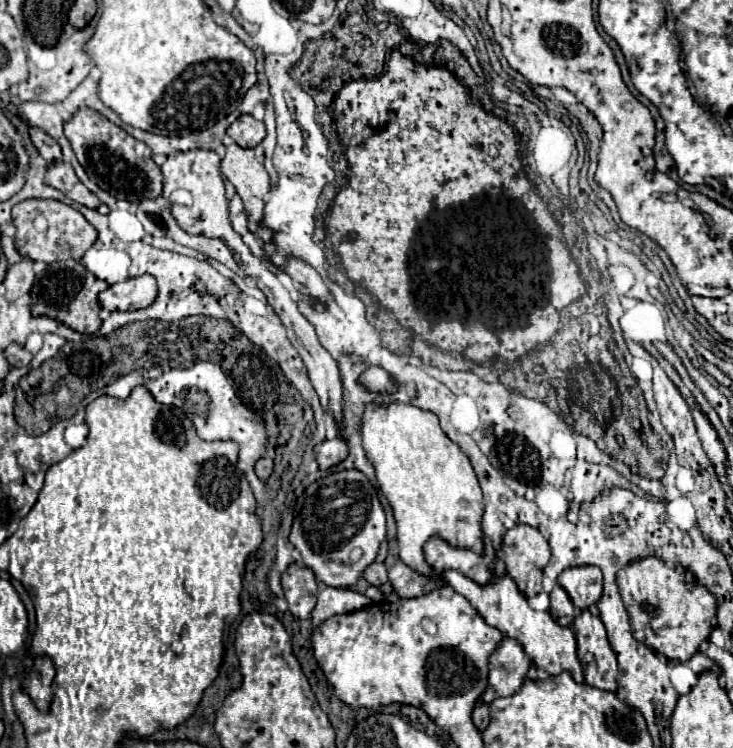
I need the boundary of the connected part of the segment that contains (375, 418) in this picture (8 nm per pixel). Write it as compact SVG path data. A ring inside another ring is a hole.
M371 403L365 407L361 433L363 433L365 453L377 471L379 487L393 507L393 515L397 521L397 541L399 541L401 561L405 561L421 575L431 575L431 567L423 559L423 543L433 535L439 535L451 545L461 545L461 547L473 549L475 553L481 553L483 549L481 489L469 459L441 431L439 419L429 411L423 411L413 405L405 405L405 403L393 403L389 407L377 407L375 403Z

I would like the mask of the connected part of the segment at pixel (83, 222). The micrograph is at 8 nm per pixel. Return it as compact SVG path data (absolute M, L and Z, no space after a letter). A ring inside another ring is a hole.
M27 199L17 203L13 207L13 225L17 227L15 233L17 251L33 261L43 261L43 263L77 259L97 239L95 227L77 209L51 199Z

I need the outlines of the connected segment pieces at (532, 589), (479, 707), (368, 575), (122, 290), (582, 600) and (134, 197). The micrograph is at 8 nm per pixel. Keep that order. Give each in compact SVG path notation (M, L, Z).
M515 525L503 537L503 561L519 591L533 597L543 591L543 567L551 557L547 539L529 525Z
M479 701L475 705L475 709L473 709L473 723L475 723L475 727L479 731L483 731L489 725L489 705L487 703Z
M371 563L367 569L365 569L365 579L375 585L375 587L381 587L387 583L387 569L385 569L385 563Z
M141 275L139 281L127 279L123 283L115 283L99 293L99 301L103 309L109 311L137 311L149 307L157 299L157 281L151 275Z
M595 565L569 567L557 577L557 583L569 593L577 609L587 609L589 605L597 603L603 591L601 569Z
M79 109L69 123L65 123L65 135L71 141L71 147L87 171L89 179L95 181L107 193L111 191L117 199L127 199L131 203L145 201L145 199L159 199L163 175L159 165L151 159L151 149L143 143L125 133L121 127L111 123L107 117L93 109Z

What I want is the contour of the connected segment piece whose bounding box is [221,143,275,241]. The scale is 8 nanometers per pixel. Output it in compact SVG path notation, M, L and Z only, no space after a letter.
M237 143L227 145L227 153L221 159L221 171L241 195L249 221L257 225L255 235L261 241L271 241L275 233L271 233L271 229L263 229L263 197L267 195L271 183L269 173L265 171L263 163L255 157L255 151L243 149Z

